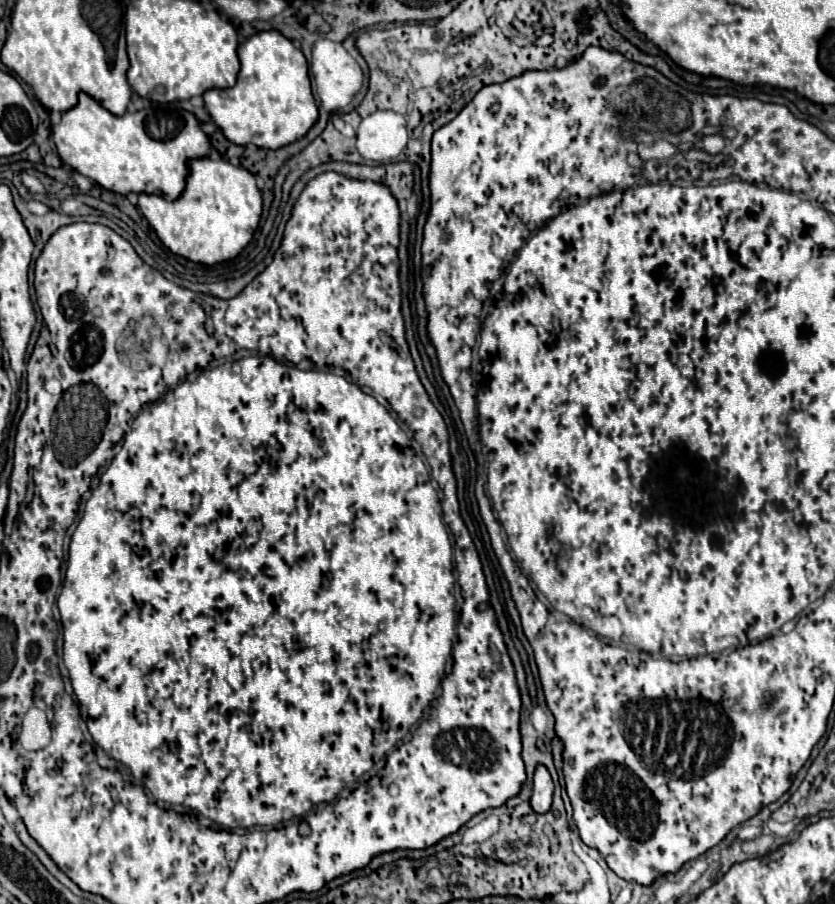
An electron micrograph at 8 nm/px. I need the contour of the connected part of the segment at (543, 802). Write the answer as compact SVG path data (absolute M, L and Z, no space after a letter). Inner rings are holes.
M538 764L534 770L534 788L532 788L532 798L530 798L532 810L538 814L544 814L546 810L550 810L552 792L554 792L554 784L552 784L550 774L546 766Z

